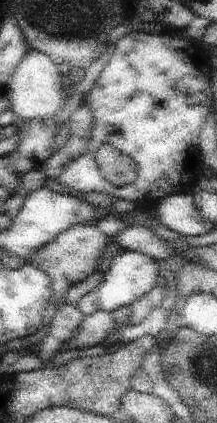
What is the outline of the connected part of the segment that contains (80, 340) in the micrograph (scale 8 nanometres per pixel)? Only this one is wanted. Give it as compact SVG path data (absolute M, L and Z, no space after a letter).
M99 309L93 314L84 316L79 330L67 341L60 351L74 348L91 348L103 344L109 334L115 331L112 313Z

